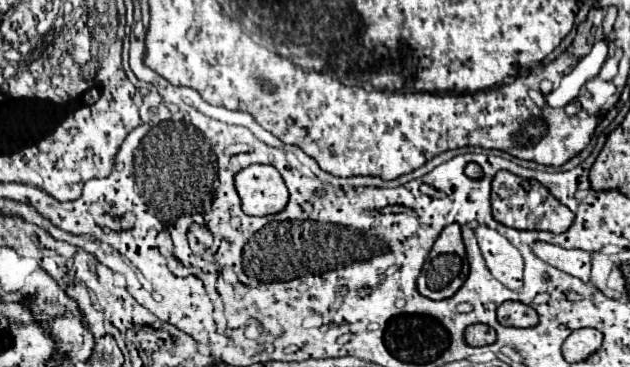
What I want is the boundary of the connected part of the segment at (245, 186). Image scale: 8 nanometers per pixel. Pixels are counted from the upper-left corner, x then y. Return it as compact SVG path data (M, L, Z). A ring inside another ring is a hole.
M249 165L235 175L243 213L265 217L281 213L289 203L289 191L281 173L271 165Z

